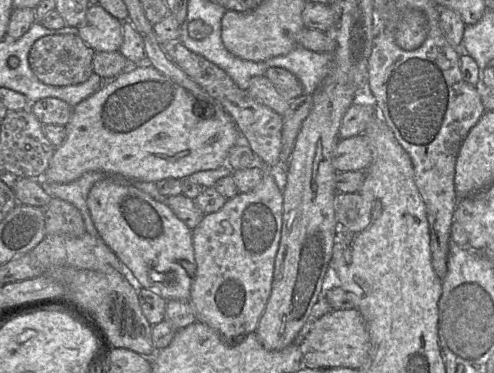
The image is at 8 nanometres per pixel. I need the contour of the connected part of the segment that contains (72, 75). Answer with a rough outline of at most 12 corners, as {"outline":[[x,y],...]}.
{"outline":[[79,35],[39,38],[29,65],[44,84],[86,82],[95,51]]}

